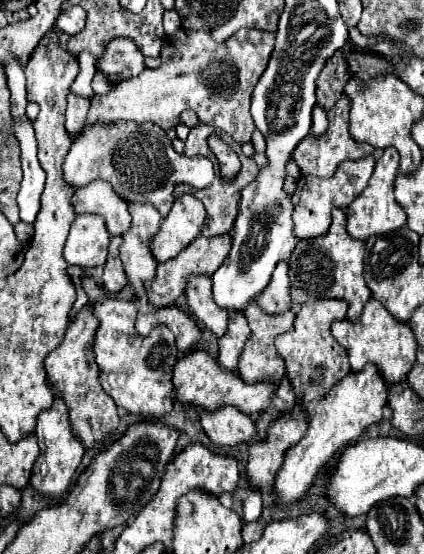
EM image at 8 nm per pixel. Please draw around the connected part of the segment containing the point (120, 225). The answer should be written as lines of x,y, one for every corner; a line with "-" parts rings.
92,181
92,185
76,189
72,195
72,207
74,213
94,213
104,217
106,231
112,235
124,233
132,221
126,201
104,181

